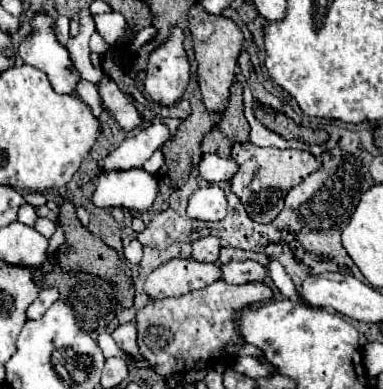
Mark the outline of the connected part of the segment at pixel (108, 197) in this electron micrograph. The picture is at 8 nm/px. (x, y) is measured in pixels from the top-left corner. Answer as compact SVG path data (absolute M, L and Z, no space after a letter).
M145 170L103 172L95 190L95 206L119 206L131 212L149 210L157 196L157 178Z

